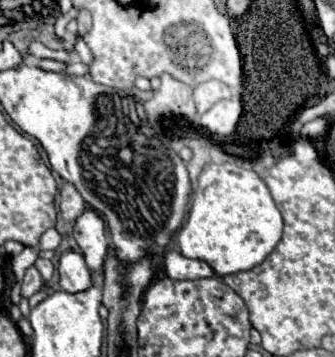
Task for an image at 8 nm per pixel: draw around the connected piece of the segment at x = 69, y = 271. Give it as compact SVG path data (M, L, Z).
M65 252L59 262L59 276L61 276L61 288L69 294L85 292L93 286L91 272L85 264L85 258L77 252Z

